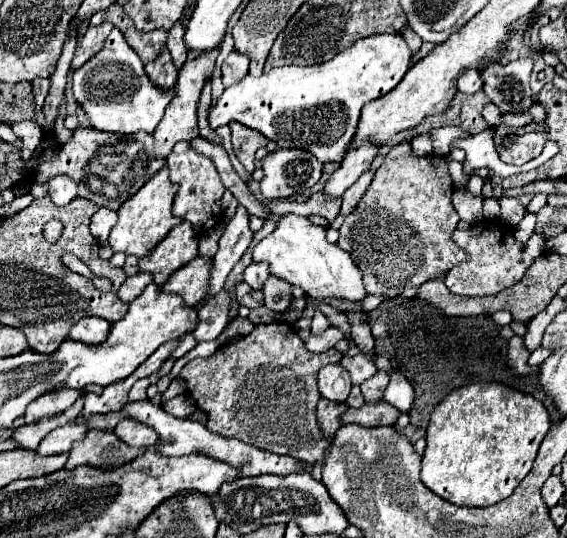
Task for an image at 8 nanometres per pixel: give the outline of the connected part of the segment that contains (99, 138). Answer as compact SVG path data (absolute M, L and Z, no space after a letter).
M78 127L72 133L72 139L62 145L58 159L46 163L36 173L36 181L44 183L52 175L68 175L78 183L78 195L90 199L98 207L118 209L130 195L134 195L164 163L152 159L152 135L116 135L98 131L94 127Z

